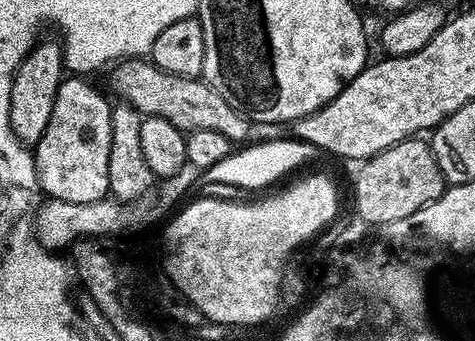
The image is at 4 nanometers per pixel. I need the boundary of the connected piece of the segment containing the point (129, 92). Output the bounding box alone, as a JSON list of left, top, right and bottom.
[111,57,250,144]

